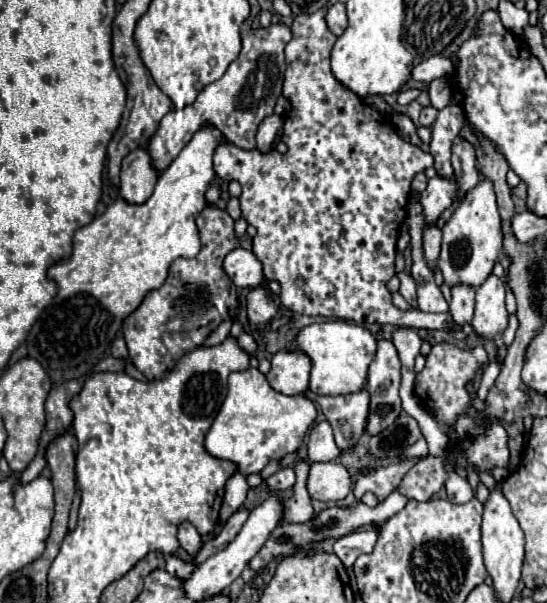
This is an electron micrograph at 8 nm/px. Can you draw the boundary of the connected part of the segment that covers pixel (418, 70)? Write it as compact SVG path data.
M430 56L428 60L420 62L418 66L412 68L412 80L418 80L418 82L432 82L436 78L448 78L454 70L454 62L450 58L444 58L444 56Z

